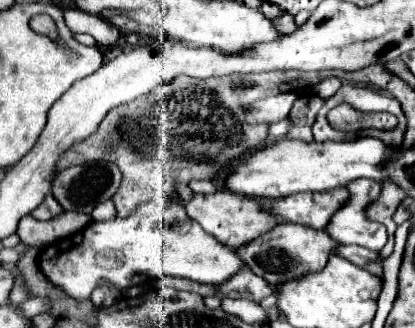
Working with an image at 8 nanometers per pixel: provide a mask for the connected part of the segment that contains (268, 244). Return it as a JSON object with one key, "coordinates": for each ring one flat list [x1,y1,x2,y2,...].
{"coordinates":[[280,222,264,236,258,236,242,244,234,252,240,256,240,260,246,264,248,270,262,276,270,284,280,284,284,280,294,280,294,276,304,276,308,272,316,272,324,268,334,246,336,242,328,240,328,234,324,230,314,230,302,224]]}

